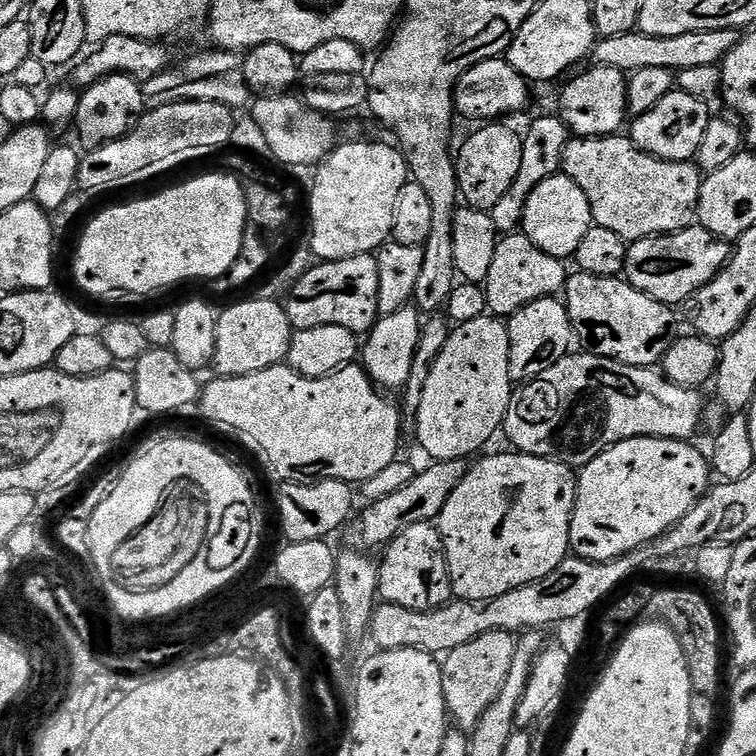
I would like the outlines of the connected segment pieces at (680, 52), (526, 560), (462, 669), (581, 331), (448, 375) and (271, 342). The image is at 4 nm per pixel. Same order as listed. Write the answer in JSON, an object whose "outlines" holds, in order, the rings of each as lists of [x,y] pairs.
{"outlines":[[[[739,28],[690,30],[690,34],[674,34],[673,36],[651,36],[637,30],[630,34],[597,39],[590,56],[599,67],[616,68],[625,74],[646,70],[646,66],[670,69],[679,74],[682,70],[690,70],[694,66],[719,65],[724,56],[730,54],[730,50],[734,50],[734,46],[738,46],[741,35],[742,32]]],[[[508,450],[505,456],[488,456],[485,460],[479,460],[475,461],[477,464],[473,463],[469,467],[466,478],[458,482],[458,490],[450,494],[438,517],[440,537],[444,539],[444,553],[448,559],[448,573],[452,579],[452,594],[461,600],[489,600],[498,598],[498,594],[506,594],[506,590],[518,590],[518,586],[526,586],[538,578],[546,578],[550,570],[558,570],[560,563],[570,556],[570,522],[576,501],[577,478],[573,465],[563,464],[560,460],[550,460],[546,456],[527,456],[525,452],[515,450]]],[[[487,632],[466,646],[458,646],[442,660],[442,694],[451,723],[461,730],[476,727],[486,706],[494,702],[502,690],[502,682],[510,672],[510,662],[516,653],[517,637],[511,632]]],[[[576,270],[567,277],[562,289],[568,306],[575,339],[587,351],[630,366],[650,368],[659,365],[670,346],[678,339],[677,309],[663,304],[650,294],[642,294],[627,279],[614,276],[595,276]]],[[[491,314],[474,318],[473,321],[457,323],[448,336],[446,346],[442,346],[442,354],[438,354],[434,362],[434,370],[430,370],[426,390],[422,390],[422,406],[418,406],[414,439],[420,443],[421,450],[432,462],[468,460],[475,457],[475,452],[486,447],[491,442],[492,435],[501,431],[513,391],[507,323]]],[[[272,298],[232,304],[216,317],[218,338],[214,342],[212,368],[216,376],[245,376],[283,364],[288,359],[294,331],[283,303]]]]}

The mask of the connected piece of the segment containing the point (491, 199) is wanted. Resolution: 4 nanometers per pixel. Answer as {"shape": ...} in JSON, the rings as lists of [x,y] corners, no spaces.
{"shape":[[[488,122],[480,128],[461,148],[455,153],[456,161],[456,181],[460,187],[460,200],[469,208],[477,208],[486,213],[491,213],[494,206],[498,206],[498,201],[506,198],[510,186],[514,182],[514,177],[518,175],[518,170],[522,167],[522,142],[523,135],[512,128],[507,128],[504,122]]]}

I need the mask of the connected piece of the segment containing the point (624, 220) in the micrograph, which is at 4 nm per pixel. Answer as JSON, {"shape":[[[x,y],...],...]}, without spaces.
{"shape":[[[627,135],[569,139],[560,167],[563,175],[569,176],[586,194],[593,225],[614,230],[625,242],[680,232],[697,223],[700,169],[686,160],[674,162],[651,156]]]}

